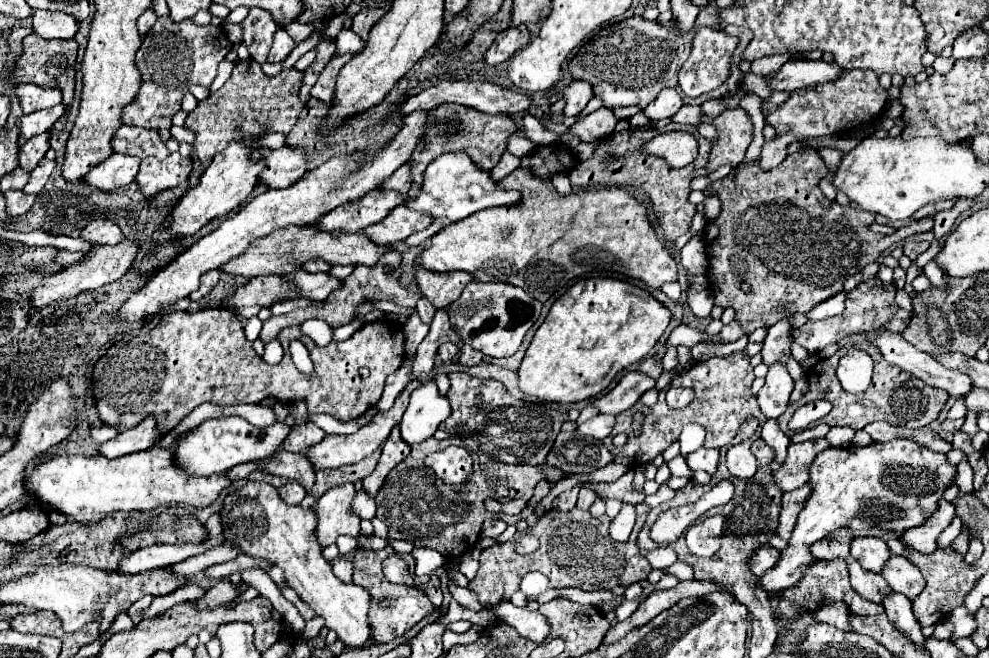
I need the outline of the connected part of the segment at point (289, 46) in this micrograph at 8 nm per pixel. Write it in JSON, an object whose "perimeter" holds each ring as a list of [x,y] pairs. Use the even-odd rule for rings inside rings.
{"perimeter":[[[278,30],[274,34],[274,44],[272,44],[272,50],[270,50],[270,56],[268,56],[268,62],[274,64],[274,62],[280,62],[284,60],[292,50],[294,50],[294,40],[288,36],[288,32],[284,30]]]}

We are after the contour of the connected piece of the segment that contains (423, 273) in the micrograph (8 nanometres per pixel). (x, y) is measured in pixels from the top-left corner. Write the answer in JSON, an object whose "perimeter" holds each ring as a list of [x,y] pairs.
{"perimeter":[[[426,268],[416,270],[416,284],[436,308],[448,308],[472,280],[466,272],[432,272]]]}

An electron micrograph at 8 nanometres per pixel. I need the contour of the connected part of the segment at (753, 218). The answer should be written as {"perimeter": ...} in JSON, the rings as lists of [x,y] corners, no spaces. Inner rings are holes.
{"perimeter":[[[806,148],[802,152],[790,154],[780,166],[772,170],[762,170],[760,164],[754,162],[752,166],[746,168],[738,166],[730,176],[712,184],[712,190],[720,194],[722,212],[718,218],[706,224],[706,232],[704,232],[710,290],[718,306],[736,310],[736,320],[740,322],[746,334],[752,334],[756,328],[762,326],[768,328],[774,322],[778,322],[774,314],[778,306],[790,306],[790,310],[798,310],[798,312],[812,310],[816,304],[838,294],[848,276],[854,276],[866,264],[876,262],[882,256],[882,252],[890,248],[894,242],[904,240],[916,232],[928,232],[934,226],[932,222],[916,222],[912,226],[902,228],[900,232],[894,232],[892,236],[880,236],[868,228],[874,222],[874,214],[862,208],[840,206],[836,202],[830,202],[822,194],[818,184],[826,176],[826,172],[828,170],[820,154],[814,148]],[[732,254],[738,254],[746,262],[746,272],[742,276],[736,276],[736,270],[730,264]],[[742,280],[750,284],[752,288],[750,294],[744,294],[740,290]]]}

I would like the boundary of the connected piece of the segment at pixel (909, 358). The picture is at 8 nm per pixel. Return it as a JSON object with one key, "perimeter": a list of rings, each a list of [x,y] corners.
{"perimeter":[[[882,332],[876,340],[868,340],[880,348],[884,354],[884,360],[900,366],[902,370],[914,374],[916,378],[924,380],[926,384],[934,388],[948,390],[950,396],[964,398],[972,390],[972,382],[966,374],[954,372],[944,368],[940,362],[936,362],[930,354],[922,354],[914,346],[910,346],[902,334],[892,334],[892,332]]]}

